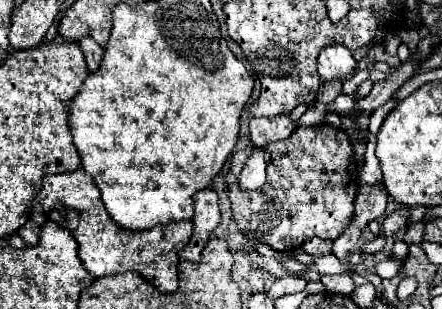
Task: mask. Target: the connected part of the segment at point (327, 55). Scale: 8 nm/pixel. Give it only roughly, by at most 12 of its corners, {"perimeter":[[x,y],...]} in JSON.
{"perimeter":[[331,44],[317,58],[321,80],[355,74],[349,48]]}

